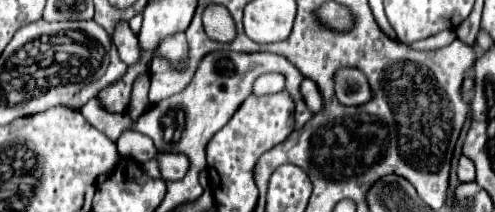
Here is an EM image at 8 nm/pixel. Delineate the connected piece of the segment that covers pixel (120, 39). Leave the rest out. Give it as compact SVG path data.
M118 22L114 30L116 30L116 32L112 34L112 40L114 40L114 44L116 44L118 52L120 52L120 58L122 58L128 66L136 64L136 62L138 62L138 38L136 38L134 32L130 30L128 22Z

